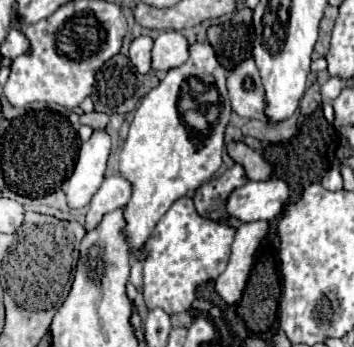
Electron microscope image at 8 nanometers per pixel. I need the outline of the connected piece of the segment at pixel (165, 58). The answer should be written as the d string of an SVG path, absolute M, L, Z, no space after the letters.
M163 31L151 49L151 67L153 71L169 71L171 67L187 61L189 43L177 31Z

